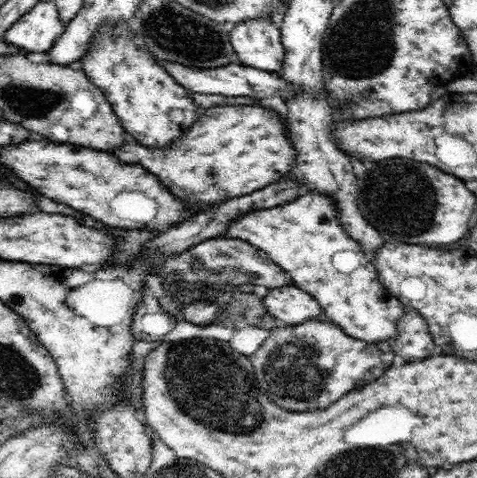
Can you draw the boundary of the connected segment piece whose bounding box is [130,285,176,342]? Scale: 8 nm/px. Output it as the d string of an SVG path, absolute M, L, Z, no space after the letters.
M144 286L142 301L136 306L132 316L131 331L133 340L156 342L174 330L176 321L160 307L159 300Z

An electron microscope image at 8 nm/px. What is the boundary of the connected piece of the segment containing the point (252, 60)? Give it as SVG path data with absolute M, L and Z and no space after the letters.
M270 15L258 20L248 19L230 26L229 37L232 48L240 56L241 64L265 71L281 70L285 59L284 45L281 41L281 30L274 26Z

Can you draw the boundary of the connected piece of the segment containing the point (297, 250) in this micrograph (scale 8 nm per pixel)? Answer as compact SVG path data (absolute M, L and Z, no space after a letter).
M307 191L305 195L299 195L298 198L294 199L294 202L289 202L284 204L284 206L276 206L276 208L264 208L264 210L252 210L248 214L236 217L228 227L228 232L226 232L226 237L230 239L240 239L252 244L252 246L257 247L261 251L264 251L271 260L278 264L278 266L284 269L284 272L290 275L292 282L298 288L308 292L322 307L323 314L325 317L328 316L328 320L337 324L348 336L352 338L357 338L358 340L363 340L368 344L378 344L378 342L391 341L394 336L396 336L396 322L400 320L400 316L404 314L404 310L407 308L405 305L400 303L396 297L390 295L387 288L379 281L378 273L376 267L372 263L370 257L364 254L364 250L360 247L360 244L353 240L342 227L340 219L338 219L338 209L336 209L336 201L332 202L332 199L318 191Z

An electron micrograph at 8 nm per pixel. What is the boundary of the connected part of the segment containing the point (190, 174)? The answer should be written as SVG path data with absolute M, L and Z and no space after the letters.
M214 106L204 110L180 140L166 144L166 150L126 142L122 148L118 146L114 154L126 164L138 162L156 174L164 188L182 199L188 205L186 209L196 214L202 208L223 203L222 198L250 194L288 174L296 162L296 150L284 126L286 122L274 110L270 110L268 118L268 110L262 106Z

